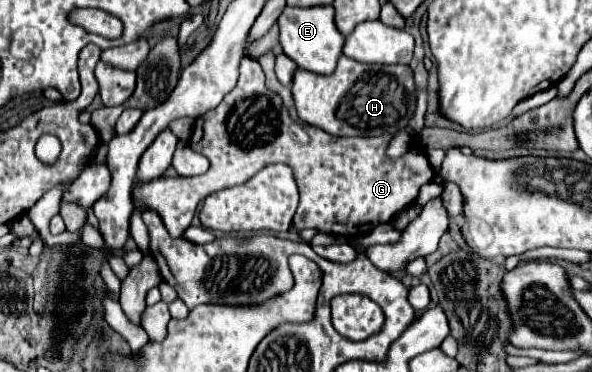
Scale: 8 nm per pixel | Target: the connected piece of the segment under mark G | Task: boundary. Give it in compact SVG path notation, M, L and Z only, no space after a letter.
M243 57L239 65L239 79L237 85L225 95L225 99L213 109L207 111L201 117L201 133L199 137L193 137L189 141L193 151L199 151L209 159L209 171L199 177L159 177L153 179L153 183L141 183L141 187L133 187L133 205L135 209L149 209L159 213L163 225L167 227L171 237L181 237L183 231L191 225L191 219L195 215L195 209L199 201L203 201L207 195L241 185L247 179L251 179L257 171L271 163L287 163L293 169L295 181L299 185L301 201L297 207L297 213L293 217L293 223L297 229L319 229L321 233L329 235L343 235L343 237L355 237L365 235L373 227L381 223L389 223L395 213L411 205L421 189L421 185L433 181L433 169L429 169L429 159L423 147L411 147L401 155L401 159L389 159L385 157L385 151L393 139L393 135L381 135L381 137L333 137L313 125L305 125L299 121L293 121L289 117L287 107L283 105L281 97L265 87L265 75L261 71L261 65L251 59Z

